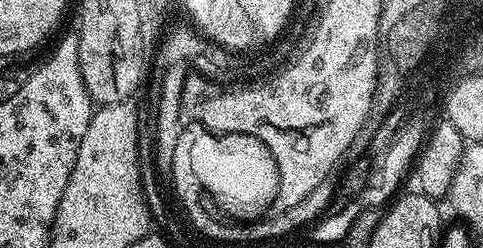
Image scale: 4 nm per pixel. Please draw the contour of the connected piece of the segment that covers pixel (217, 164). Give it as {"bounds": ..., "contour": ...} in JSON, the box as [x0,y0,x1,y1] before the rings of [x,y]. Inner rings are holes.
{"bounds":[195,134,282,223],"contour":[[[227,134],[219,137],[211,151],[197,156],[195,166],[203,191],[227,214],[222,213],[231,223],[249,223],[275,213],[282,163],[256,136],[241,138]]]}

